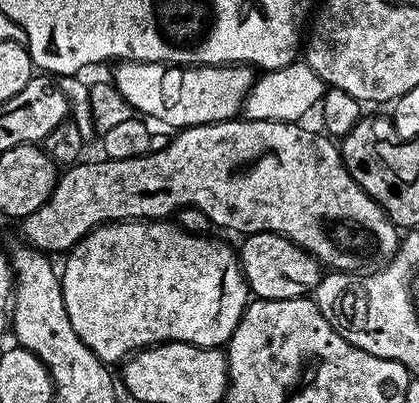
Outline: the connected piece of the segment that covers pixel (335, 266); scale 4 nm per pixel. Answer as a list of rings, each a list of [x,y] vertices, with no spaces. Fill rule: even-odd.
[[[236,117],[223,123],[184,127],[176,134],[179,136],[172,138],[160,151],[141,157],[103,157],[100,163],[79,161],[56,178],[47,203],[21,221],[23,235],[27,238],[24,240],[44,253],[66,253],[102,223],[122,223],[128,219],[166,220],[182,207],[196,207],[216,228],[243,231],[244,236],[258,231],[284,235],[331,271],[359,273],[390,263],[399,248],[400,228],[379,208],[377,201],[370,199],[361,185],[353,181],[343,164],[340,148],[326,134],[318,131],[318,135],[303,126]]]

